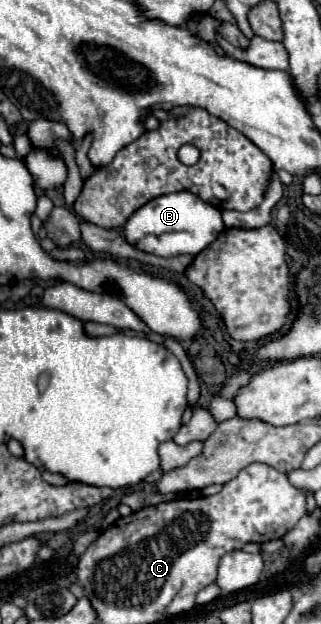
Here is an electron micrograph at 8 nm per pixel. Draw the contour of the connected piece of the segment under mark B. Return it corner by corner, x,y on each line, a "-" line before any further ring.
172,192
168,196
158,196
156,200
150,200
144,204
144,208
138,208
124,226
126,242
158,254
162,258
180,256
180,254
192,254
196,256
202,252
216,236
224,230
222,214
218,208
212,208
212,204
204,204
198,196
192,196
192,192

